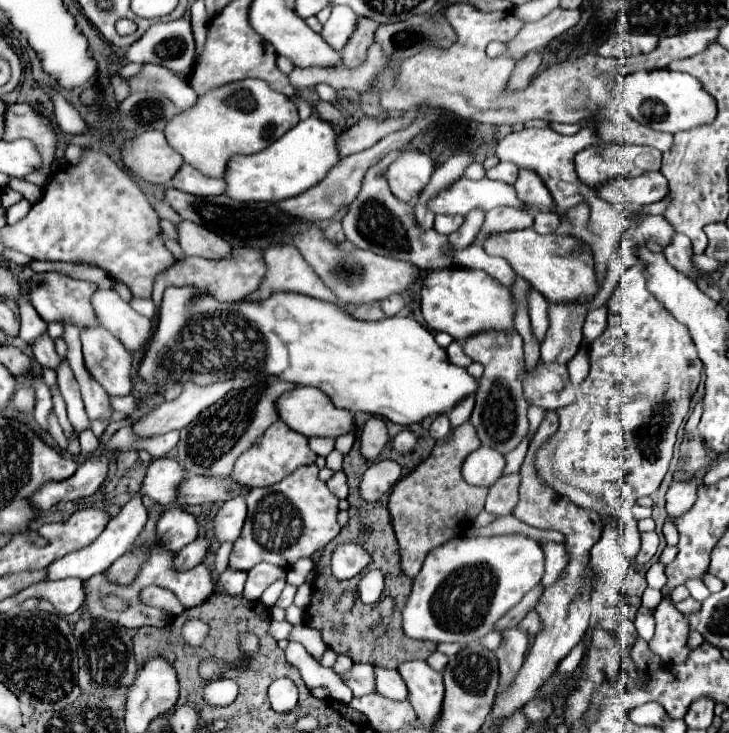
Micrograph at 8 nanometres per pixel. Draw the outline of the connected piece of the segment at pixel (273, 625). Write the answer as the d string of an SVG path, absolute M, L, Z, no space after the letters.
M272 620L270 623L270 635L274 637L276 641L288 639L290 629L292 629L292 625L286 621L280 622Z

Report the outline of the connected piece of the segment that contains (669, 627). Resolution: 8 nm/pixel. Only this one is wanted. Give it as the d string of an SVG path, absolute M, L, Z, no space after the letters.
M670 593L662 599L654 613L656 619L656 635L648 643L650 649L662 657L664 663L684 663L688 649L688 621L670 601Z

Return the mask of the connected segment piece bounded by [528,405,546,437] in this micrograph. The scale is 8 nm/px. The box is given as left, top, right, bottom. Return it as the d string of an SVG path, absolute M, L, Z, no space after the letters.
M530 405L528 407L528 421L530 421L530 437L536 433L536 429L538 429L538 425L542 423L542 419L544 419L544 409L540 409L540 407L534 407L534 405Z

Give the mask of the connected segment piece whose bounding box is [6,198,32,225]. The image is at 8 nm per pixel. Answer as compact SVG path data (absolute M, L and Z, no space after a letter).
M23 198L19 203L13 205L7 210L7 223L10 225L17 223L20 219L27 215L31 207L32 205L28 203L28 200Z

